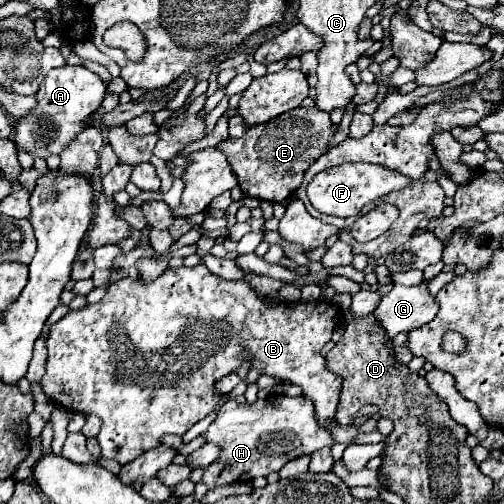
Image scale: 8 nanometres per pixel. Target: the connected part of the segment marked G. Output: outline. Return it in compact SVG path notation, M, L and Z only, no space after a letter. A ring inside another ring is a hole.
M427 282L417 286L395 284L391 292L383 294L375 316L389 334L389 338L399 332L411 332L423 324L429 324L439 310L437 300L429 294Z

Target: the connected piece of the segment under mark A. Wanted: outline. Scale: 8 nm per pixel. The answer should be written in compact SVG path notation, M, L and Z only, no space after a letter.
M67 64L51 70L41 82L39 92L35 94L37 108L33 108L29 116L13 122L15 128L13 142L17 152L31 152L35 158L43 160L47 160L51 154L59 156L69 146L69 142L81 130L85 130L87 120L101 106L103 96L105 96L105 82L91 70Z

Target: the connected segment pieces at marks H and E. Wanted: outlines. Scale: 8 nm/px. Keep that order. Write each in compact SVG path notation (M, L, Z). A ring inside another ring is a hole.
M271 394L255 404L237 404L235 400L229 400L219 410L219 416L211 422L203 438L205 442L221 448L219 458L205 468L201 478L209 490L269 476L271 472L279 472L289 460L317 452L325 446L333 446L333 436L317 422L313 402L309 402L305 396L291 398L283 394Z
M299 106L269 122L249 128L241 138L219 142L217 148L229 158L243 194L269 202L283 202L301 186L307 168L325 154L335 130L337 126L331 124L329 114L317 108Z

